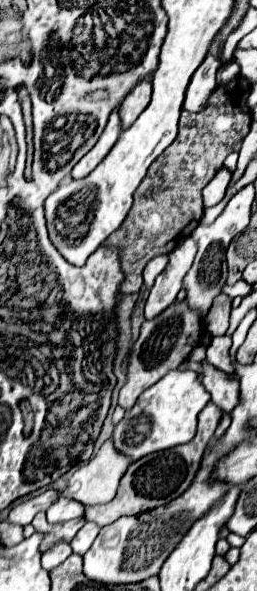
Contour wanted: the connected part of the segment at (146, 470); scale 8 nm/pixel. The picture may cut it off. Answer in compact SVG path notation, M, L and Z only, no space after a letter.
M210 402L200 412L198 432L196 432L192 442L176 446L172 450L164 450L164 452L144 456L142 460L130 464L126 474L120 480L120 488L118 488L116 498L108 504L98 504L98 506L86 508L86 520L96 522L98 526L106 526L106 524L116 522L120 516L138 516L142 512L164 506L164 504L172 502L174 498L178 498L180 494L184 494L184 490L188 490L188 486L192 484L192 480L194 480L194 476L200 468L204 450L208 448L208 442L214 436L214 430L220 424L220 420L222 420L222 410Z

